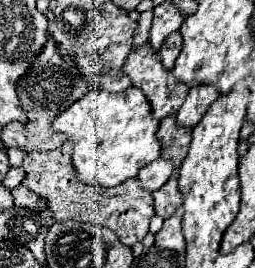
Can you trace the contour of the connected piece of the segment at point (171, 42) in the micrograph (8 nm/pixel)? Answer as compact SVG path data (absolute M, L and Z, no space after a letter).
M173 32L173 34L169 34L169 36L165 38L165 42L163 42L161 50L159 50L159 58L161 58L161 64L163 64L167 70L173 68L175 58L177 58L179 52L181 52L181 42L183 42L183 38L181 38L179 32Z

